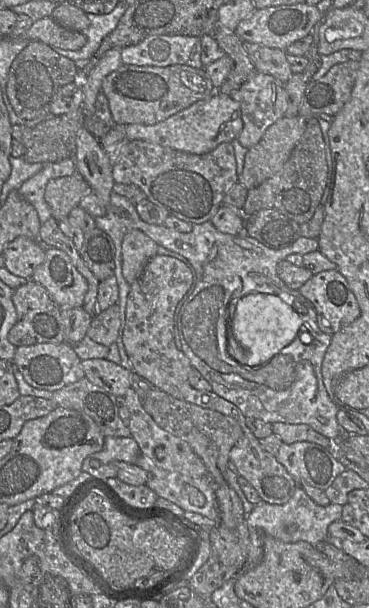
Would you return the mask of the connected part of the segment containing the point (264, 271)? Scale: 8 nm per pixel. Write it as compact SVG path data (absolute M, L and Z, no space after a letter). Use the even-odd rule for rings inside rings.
M113 192L106 215L96 217L95 225L108 234L115 245L115 278L118 285L118 306L121 331L125 327L125 311L130 285L122 274L122 241L127 231L137 229L157 245L157 254L184 256L197 273L197 285L182 307L180 339L182 352L212 387L212 391L234 404L245 417L261 419L265 423L306 424L328 439L338 440L341 427L337 421L339 407L331 400L322 378L322 363L332 336L323 333L317 324L313 304L299 294L289 290L277 275L279 262L291 254L305 255L317 251L318 239L299 237L291 246L271 249L246 234L229 235L218 231L211 221L194 224L189 233L178 232L164 225L148 224L141 220L136 207L127 198ZM235 292L266 293L280 296L291 304L304 323L296 338L268 361L257 366L239 363L232 366L219 354L215 327L219 314L227 309ZM290 298L292 299L290 299ZM307 307L307 310L303 308Z

